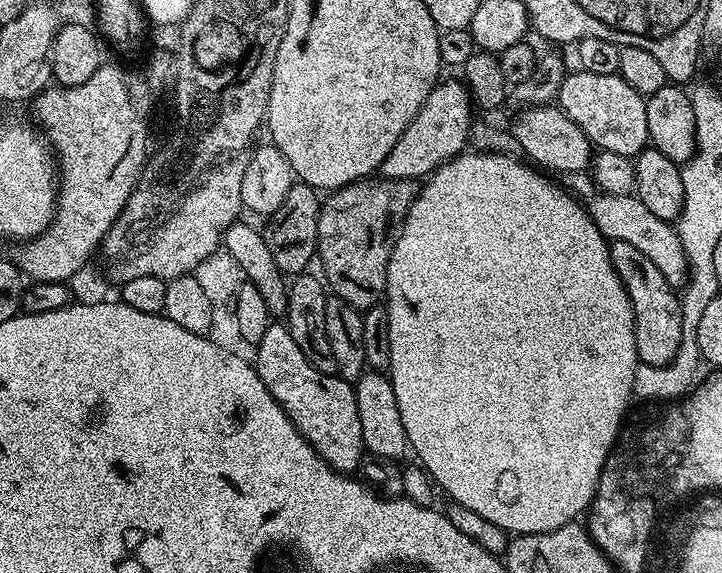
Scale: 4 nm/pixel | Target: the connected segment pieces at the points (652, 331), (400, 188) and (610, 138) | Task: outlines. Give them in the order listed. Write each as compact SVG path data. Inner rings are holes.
M611 241L610 258L618 278L622 278L622 286L626 286L626 294L634 310L634 338L639 363L655 368L666 367L678 354L678 346L682 346L682 306L677 289L662 278L661 271L641 250L628 242Z
M365 178L337 188L320 205L318 218L318 264L324 267L323 279L331 295L367 310L384 300L386 270L394 246L404 228L408 211L416 201L415 180Z
M579 70L569 71L565 75L558 97L558 107L576 123L582 130L582 134L586 134L588 141L599 151L622 154L633 158L639 152L643 152L650 144L648 131L646 130L647 105L647 99L640 96L638 90L634 90L634 86L630 86L630 82L626 82L618 74L590 74Z

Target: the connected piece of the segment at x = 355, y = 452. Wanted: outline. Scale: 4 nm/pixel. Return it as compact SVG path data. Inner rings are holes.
M269 323L262 342L255 345L254 367L266 390L270 390L294 426L335 472L352 474L361 467L365 451L355 387L340 376L322 374L322 370L311 364L306 354L298 350L298 342L294 342L287 323Z

